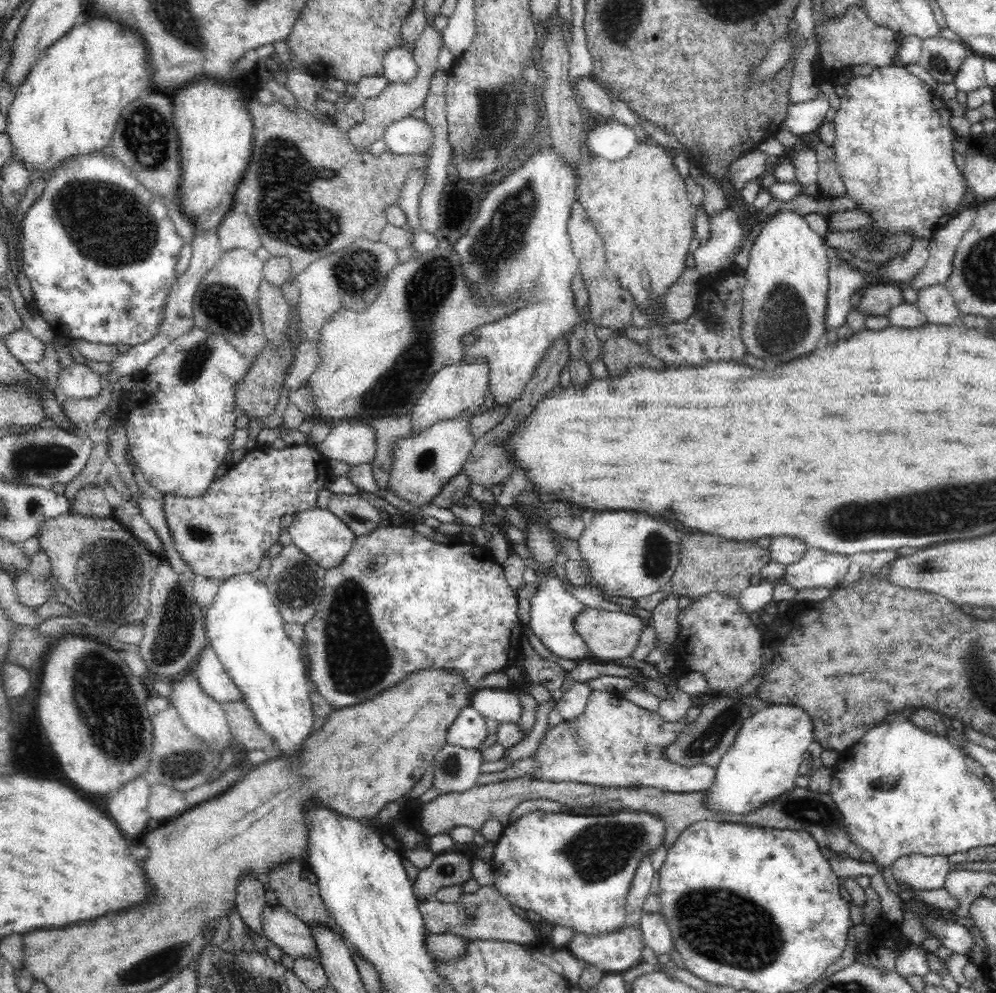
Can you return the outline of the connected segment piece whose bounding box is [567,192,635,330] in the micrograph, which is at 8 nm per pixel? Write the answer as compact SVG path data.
M578 192L574 194L574 202L570 206L567 231L571 240L571 247L579 262L579 273L582 276L587 293L589 294L590 317L592 323L597 326L616 326L616 330L625 328L626 314L630 324L633 310L635 309L632 295L619 285L619 280L614 273L607 268L605 257L605 244L597 233L593 222L587 215L586 209L579 202Z

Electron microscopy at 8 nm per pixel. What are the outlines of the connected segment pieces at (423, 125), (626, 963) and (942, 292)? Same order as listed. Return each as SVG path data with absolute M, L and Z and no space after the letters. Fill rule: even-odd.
M410 115L387 126L383 140L388 150L394 154L422 155L430 150L434 131L425 120Z
M626 924L610 934L592 936L575 933L567 946L575 958L585 960L589 965L602 964L607 974L622 974L643 962L644 948L640 926Z
M932 285L921 288L915 302L927 322L937 325L961 325L959 308L946 286Z

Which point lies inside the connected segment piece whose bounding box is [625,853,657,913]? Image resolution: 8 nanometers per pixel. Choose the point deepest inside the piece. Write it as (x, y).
(643, 877)

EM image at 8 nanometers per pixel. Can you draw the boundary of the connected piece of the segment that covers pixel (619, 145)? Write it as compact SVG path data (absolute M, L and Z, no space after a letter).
M614 114L608 118L588 118L583 137L588 157L609 161L619 161L628 156L638 144L637 140L634 129L622 124Z

